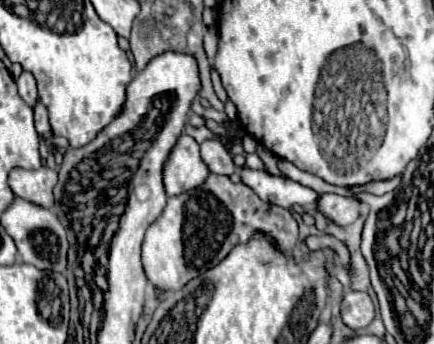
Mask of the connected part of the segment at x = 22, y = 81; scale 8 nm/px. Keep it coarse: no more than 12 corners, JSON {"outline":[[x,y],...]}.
{"outline":[[31,72],[17,78],[21,98],[29,106],[37,104],[37,86]]}

